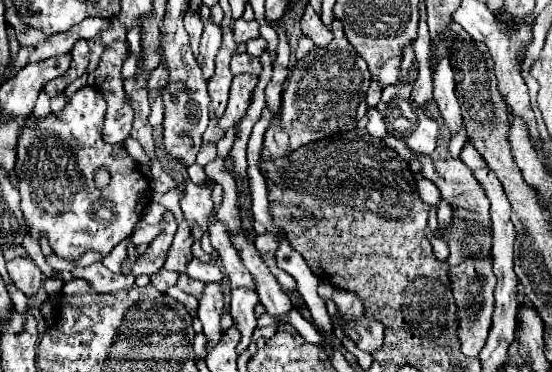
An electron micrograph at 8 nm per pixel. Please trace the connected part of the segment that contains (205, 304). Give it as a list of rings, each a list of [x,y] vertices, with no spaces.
[[[206,283],[204,293],[200,297],[198,319],[204,325],[204,335],[208,339],[208,351],[220,341],[220,313],[224,309],[224,293],[220,283]]]

